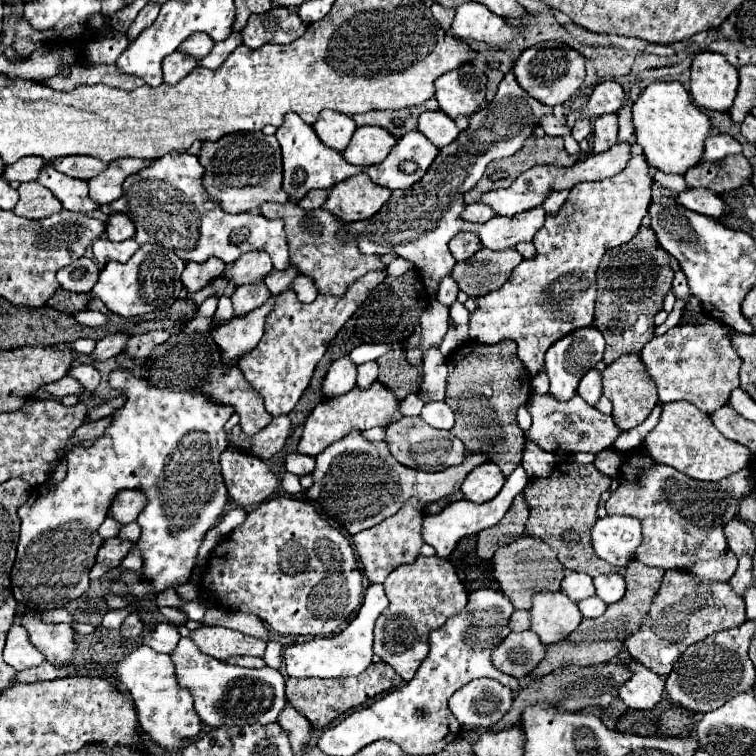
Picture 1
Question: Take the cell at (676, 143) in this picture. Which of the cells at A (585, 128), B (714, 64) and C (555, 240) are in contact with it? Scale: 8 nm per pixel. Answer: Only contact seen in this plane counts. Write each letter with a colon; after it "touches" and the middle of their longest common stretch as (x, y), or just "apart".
A: apart
B: touches (692, 99)
C: touches (647, 162)

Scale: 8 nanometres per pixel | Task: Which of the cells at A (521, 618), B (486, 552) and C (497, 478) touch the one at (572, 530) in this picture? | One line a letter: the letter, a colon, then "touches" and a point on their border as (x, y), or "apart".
A: apart
B: touches (529, 512)
C: apart

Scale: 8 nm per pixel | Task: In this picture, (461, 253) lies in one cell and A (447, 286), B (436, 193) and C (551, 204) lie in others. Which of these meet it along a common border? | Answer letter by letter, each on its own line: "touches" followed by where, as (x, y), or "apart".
A: apart
B: touches (460, 232)
C: apart

